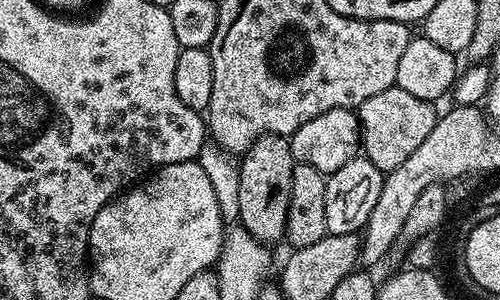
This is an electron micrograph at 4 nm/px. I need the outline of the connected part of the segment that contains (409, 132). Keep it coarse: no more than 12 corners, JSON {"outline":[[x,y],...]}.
{"outline":[[395,86],[358,106],[363,155],[393,172],[434,130],[429,101]]}

